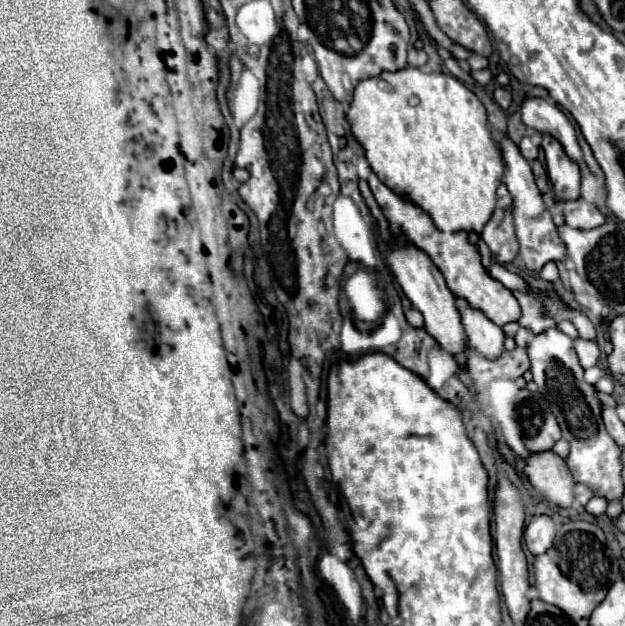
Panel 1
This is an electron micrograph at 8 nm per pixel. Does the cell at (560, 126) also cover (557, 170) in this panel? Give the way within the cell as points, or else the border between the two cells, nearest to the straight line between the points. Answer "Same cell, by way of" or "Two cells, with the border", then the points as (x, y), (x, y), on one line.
Two cells, with the border (541, 135), (546, 133), (556, 138), (564, 147), (566, 154), (579, 164), (583, 175)

